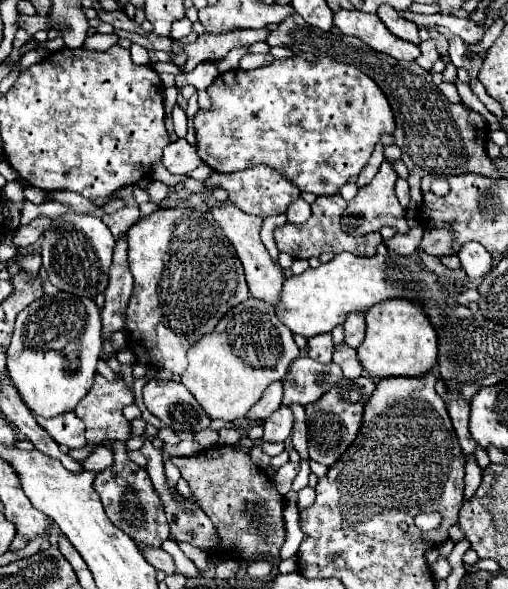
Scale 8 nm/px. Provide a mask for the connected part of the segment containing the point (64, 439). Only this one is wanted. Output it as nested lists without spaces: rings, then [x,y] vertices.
[[[65,412],[55,418],[33,416],[35,422],[57,442],[69,448],[85,448],[85,424],[75,412]]]

